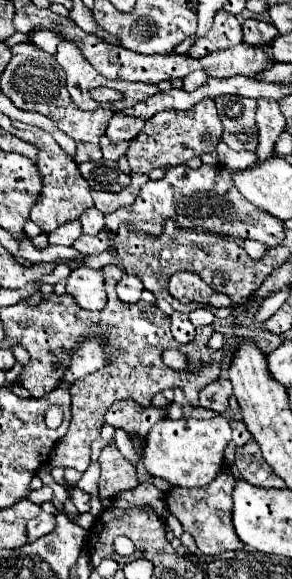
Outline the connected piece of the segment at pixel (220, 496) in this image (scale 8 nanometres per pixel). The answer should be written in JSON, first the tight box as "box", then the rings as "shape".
{"box":[166,470,244,556],"shape":[[[220,470],[214,482],[210,482],[204,488],[172,488],[166,492],[166,506],[170,514],[174,514],[184,532],[192,534],[196,540],[196,546],[206,556],[216,556],[226,550],[240,550],[244,544],[236,536],[236,530],[232,526],[232,490],[236,486],[236,478],[230,474],[230,470]]]}

